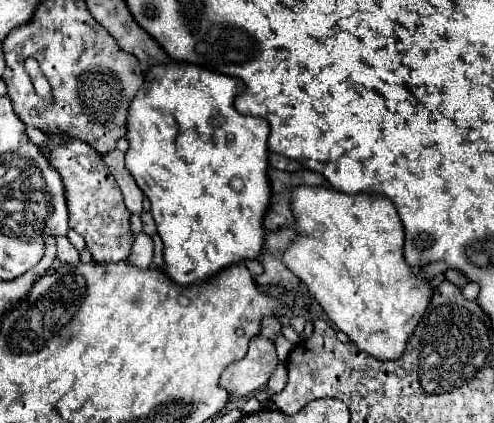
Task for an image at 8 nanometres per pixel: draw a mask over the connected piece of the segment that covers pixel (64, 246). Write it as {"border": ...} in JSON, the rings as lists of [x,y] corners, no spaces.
{"border":[[[67,236],[57,238],[57,258],[61,262],[67,262],[67,264],[77,264],[79,262],[79,252],[71,246]]]}

